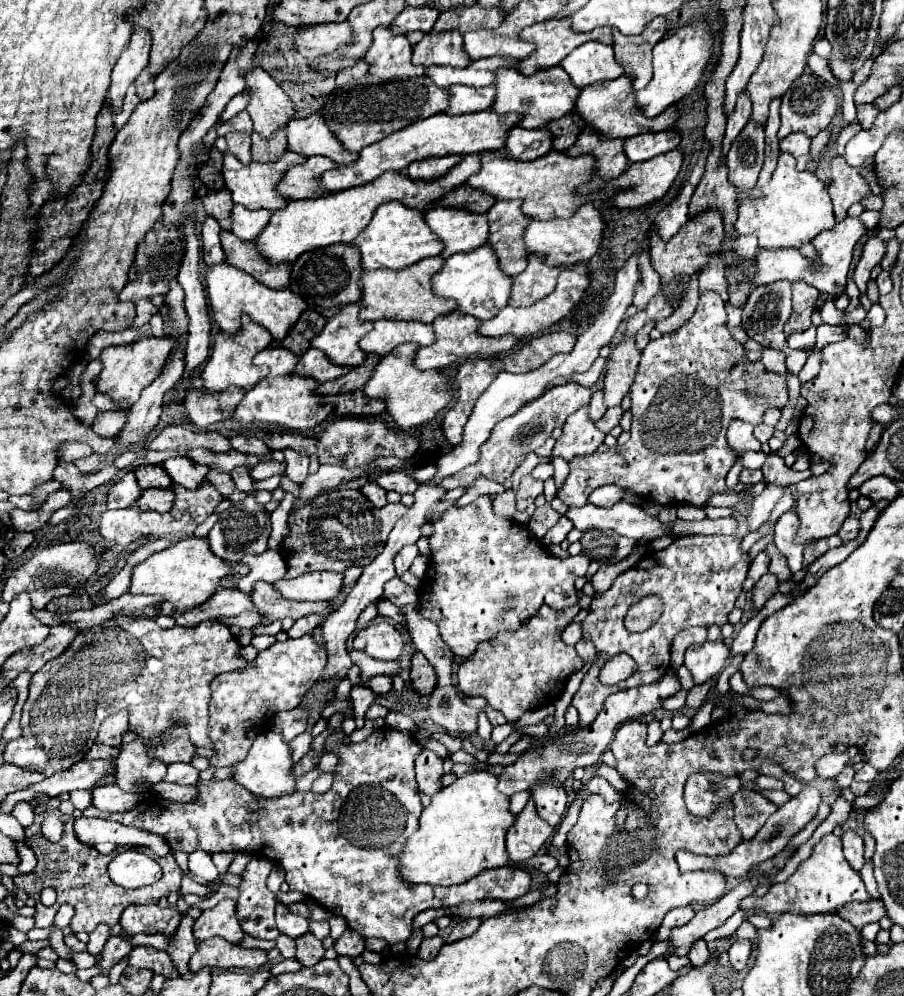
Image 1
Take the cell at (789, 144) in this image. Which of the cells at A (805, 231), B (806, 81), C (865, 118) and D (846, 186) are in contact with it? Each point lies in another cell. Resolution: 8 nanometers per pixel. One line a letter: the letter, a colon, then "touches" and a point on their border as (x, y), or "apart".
A: touches (789, 154)
B: touches (797, 132)
C: apart
D: apart

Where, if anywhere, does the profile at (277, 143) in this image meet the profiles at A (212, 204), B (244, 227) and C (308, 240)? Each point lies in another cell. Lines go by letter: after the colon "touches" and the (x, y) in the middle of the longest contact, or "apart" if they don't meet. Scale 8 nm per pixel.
A: apart
B: apart
C: apart

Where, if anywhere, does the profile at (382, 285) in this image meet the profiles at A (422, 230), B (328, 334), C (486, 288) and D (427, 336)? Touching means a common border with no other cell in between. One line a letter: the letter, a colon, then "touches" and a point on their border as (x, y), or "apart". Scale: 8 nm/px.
A: touches (404, 268)
B: touches (360, 316)
C: touches (437, 293)
D: touches (403, 320)

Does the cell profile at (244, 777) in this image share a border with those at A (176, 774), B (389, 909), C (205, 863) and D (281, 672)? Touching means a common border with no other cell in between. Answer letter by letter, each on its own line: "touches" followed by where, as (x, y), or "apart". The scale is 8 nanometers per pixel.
A: apart
B: touches (257, 795)
C: apart
D: touches (250, 748)

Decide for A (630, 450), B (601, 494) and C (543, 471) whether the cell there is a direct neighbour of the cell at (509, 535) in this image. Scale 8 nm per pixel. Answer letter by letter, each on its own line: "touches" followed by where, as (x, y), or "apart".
A: apart
B: apart
C: apart

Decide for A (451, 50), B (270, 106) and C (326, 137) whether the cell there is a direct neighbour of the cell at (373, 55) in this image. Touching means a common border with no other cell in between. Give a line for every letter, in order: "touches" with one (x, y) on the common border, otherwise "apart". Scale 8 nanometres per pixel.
A: touches (413, 63)
B: apart
C: apart

